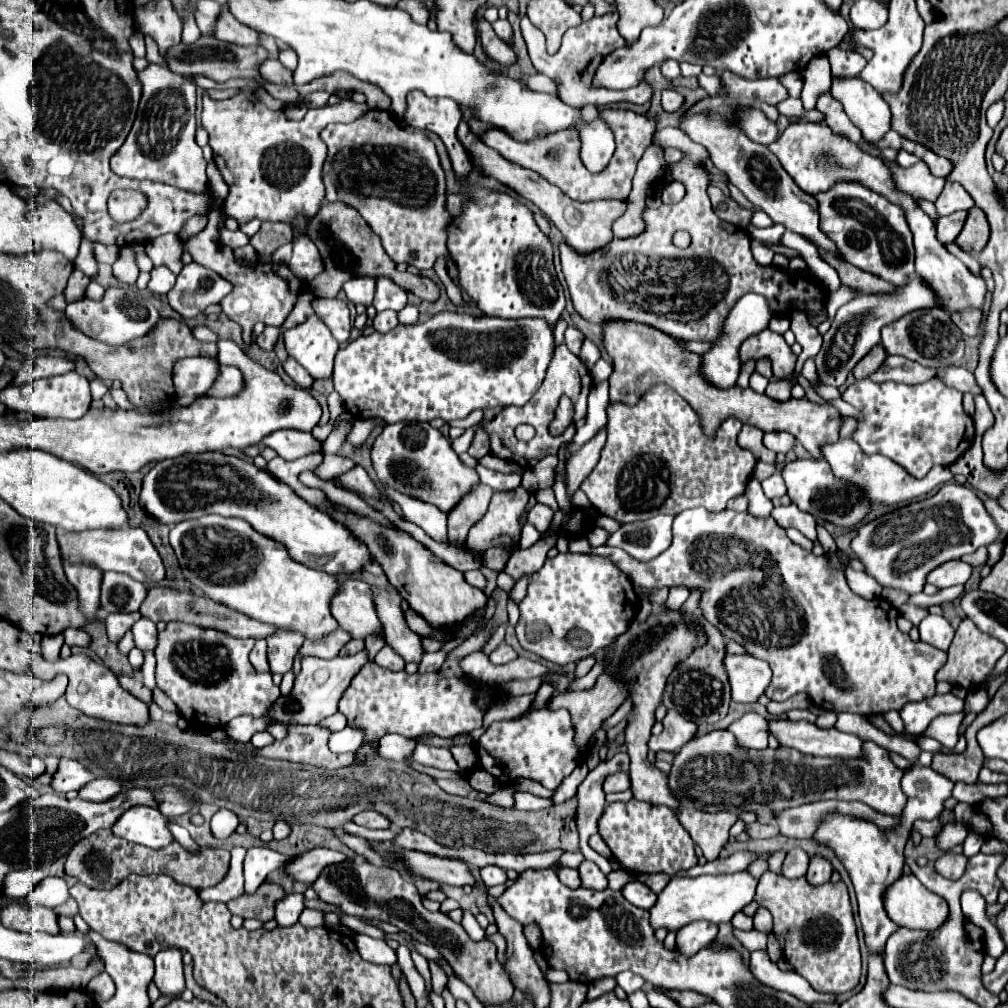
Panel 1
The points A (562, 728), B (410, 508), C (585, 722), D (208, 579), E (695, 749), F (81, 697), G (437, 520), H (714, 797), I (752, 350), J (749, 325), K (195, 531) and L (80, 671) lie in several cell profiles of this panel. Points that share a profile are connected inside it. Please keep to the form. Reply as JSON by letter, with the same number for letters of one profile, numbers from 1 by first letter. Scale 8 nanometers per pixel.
{"A":1,"B":2,"C":3,"D":4,"E":5,"F":6,"G":2,"H":5,"I":7,"J":8,"K":4,"L":6}

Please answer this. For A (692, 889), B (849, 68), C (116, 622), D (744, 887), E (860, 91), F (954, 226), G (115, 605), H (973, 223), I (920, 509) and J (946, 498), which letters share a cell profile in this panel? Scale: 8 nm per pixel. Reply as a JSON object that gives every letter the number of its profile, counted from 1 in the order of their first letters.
{"A":1,"B":2,"C":3,"D":1,"E":4,"F":5,"G":6,"H":7,"I":8,"J":8}

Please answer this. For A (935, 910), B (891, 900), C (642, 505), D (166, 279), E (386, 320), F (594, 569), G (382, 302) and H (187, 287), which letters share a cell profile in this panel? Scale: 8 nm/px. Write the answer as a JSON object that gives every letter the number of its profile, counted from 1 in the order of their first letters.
{"A":1,"B":1,"C":2,"D":3,"E":4,"F":5,"G":6,"H":7}

